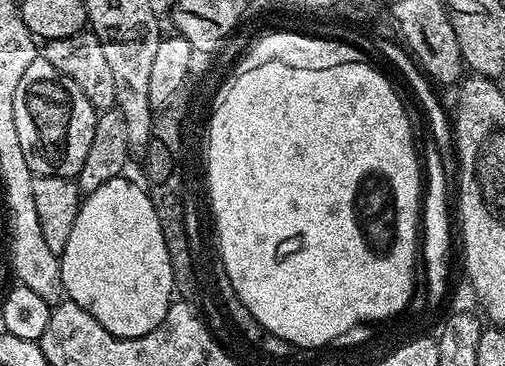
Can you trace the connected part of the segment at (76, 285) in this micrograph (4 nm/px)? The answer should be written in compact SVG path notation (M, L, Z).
M128 177L106 181L102 189L94 189L83 196L74 229L70 229L70 241L66 241L66 249L59 255L64 294L71 302L86 309L107 334L117 339L142 337L150 333L150 329L162 325L168 306L174 302L174 270L168 244L147 190L131 183Z

